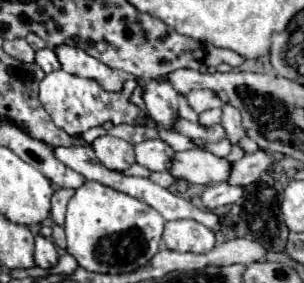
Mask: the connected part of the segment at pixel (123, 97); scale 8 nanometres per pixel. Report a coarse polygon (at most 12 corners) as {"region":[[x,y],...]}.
{"region":[[52,71],[40,103],[68,135],[112,121],[146,125],[130,103],[136,79],[108,93],[92,79]]}

